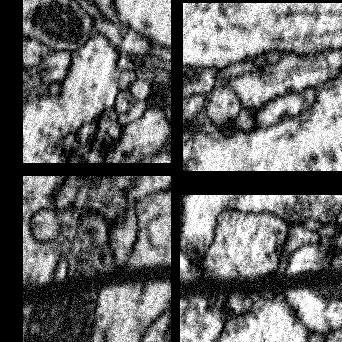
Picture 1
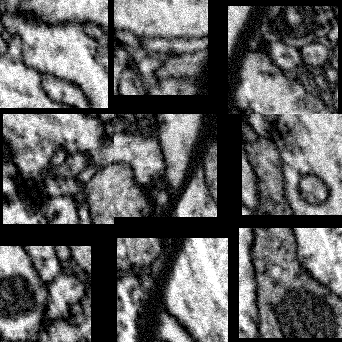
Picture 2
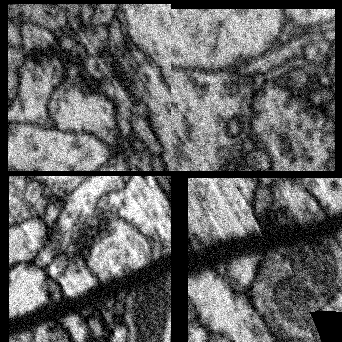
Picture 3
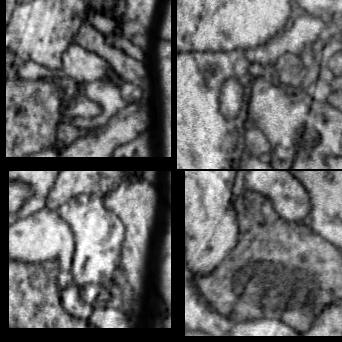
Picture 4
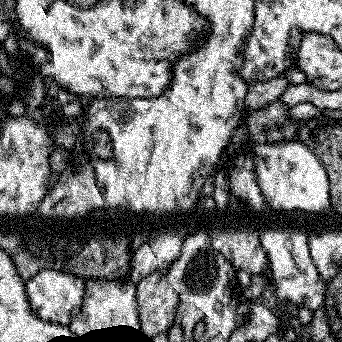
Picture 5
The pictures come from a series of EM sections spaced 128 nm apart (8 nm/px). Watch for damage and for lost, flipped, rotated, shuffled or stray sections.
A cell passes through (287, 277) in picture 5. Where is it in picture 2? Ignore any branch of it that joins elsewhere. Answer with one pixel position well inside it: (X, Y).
(60, 212)

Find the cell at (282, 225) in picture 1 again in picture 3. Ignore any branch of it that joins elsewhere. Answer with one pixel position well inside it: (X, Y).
(121, 258)

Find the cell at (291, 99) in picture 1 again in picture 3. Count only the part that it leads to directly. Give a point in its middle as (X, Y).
(63, 162)

